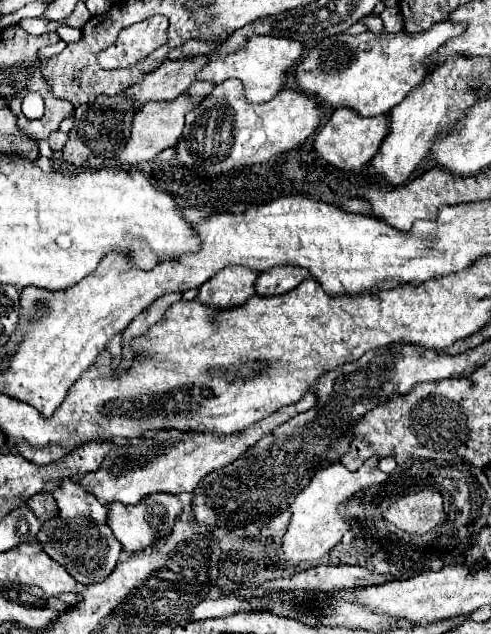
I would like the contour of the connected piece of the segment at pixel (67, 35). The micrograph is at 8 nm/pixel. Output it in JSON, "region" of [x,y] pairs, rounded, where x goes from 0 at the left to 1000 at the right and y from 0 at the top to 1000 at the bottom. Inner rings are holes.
{"region":[[[120,41],[116,54],[132,66],[157,66],[165,60],[165,47],[161,44],[145,44],[145,41]]]}

